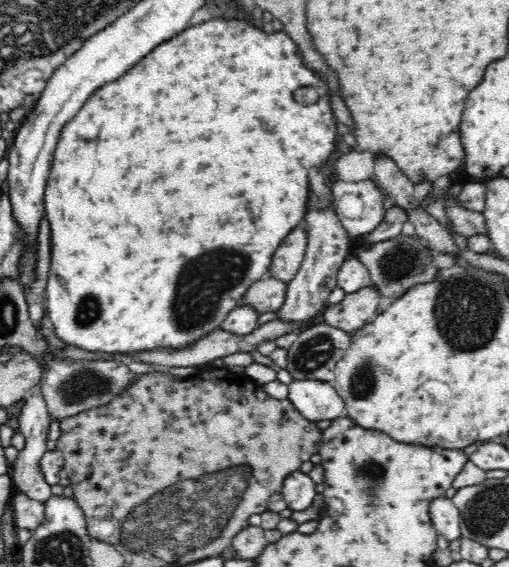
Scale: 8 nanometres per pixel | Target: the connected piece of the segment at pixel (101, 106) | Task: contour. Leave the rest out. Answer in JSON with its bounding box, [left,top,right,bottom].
[44,17,337,355]

